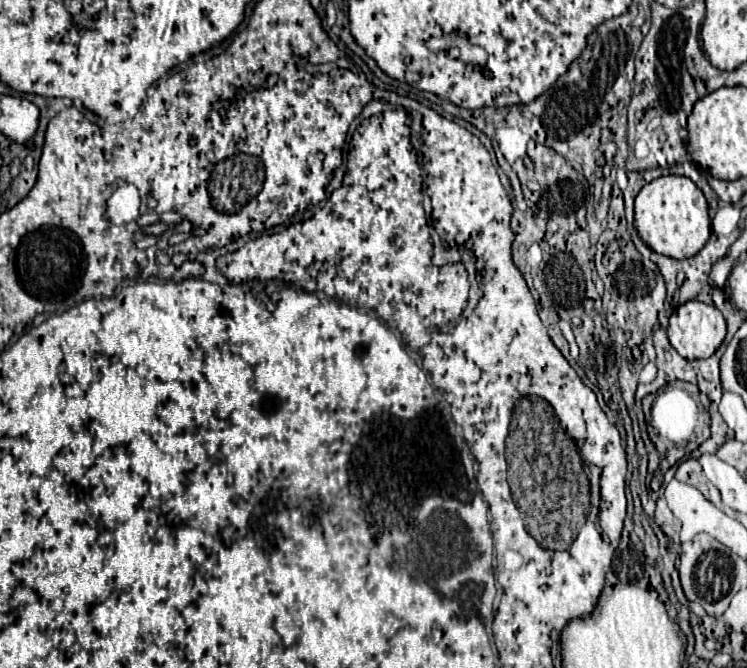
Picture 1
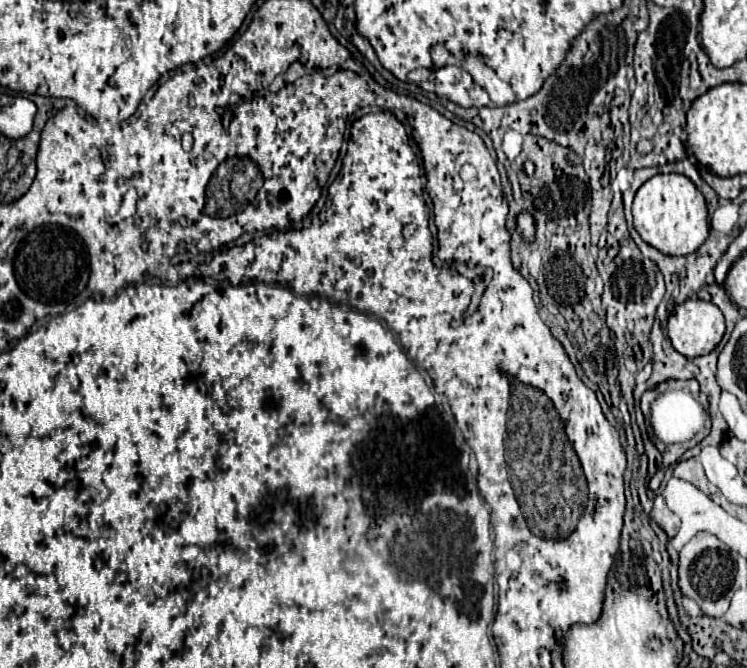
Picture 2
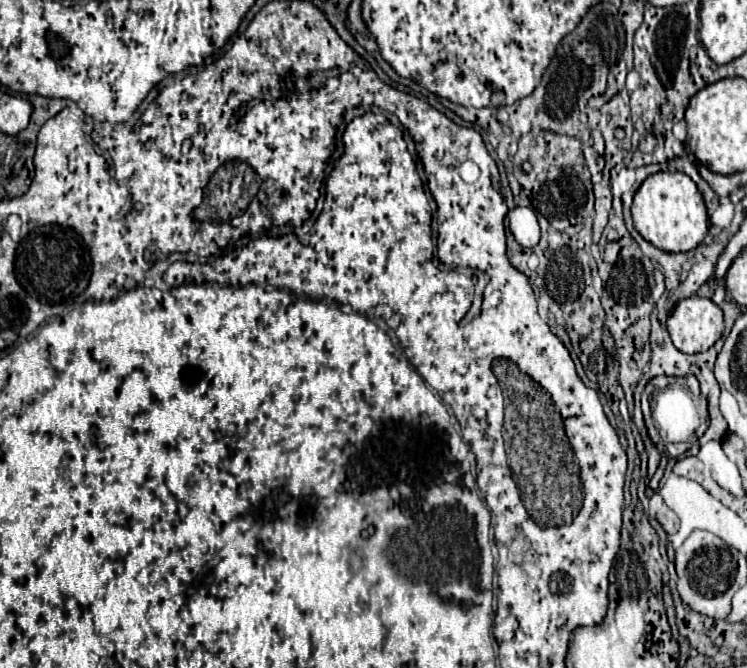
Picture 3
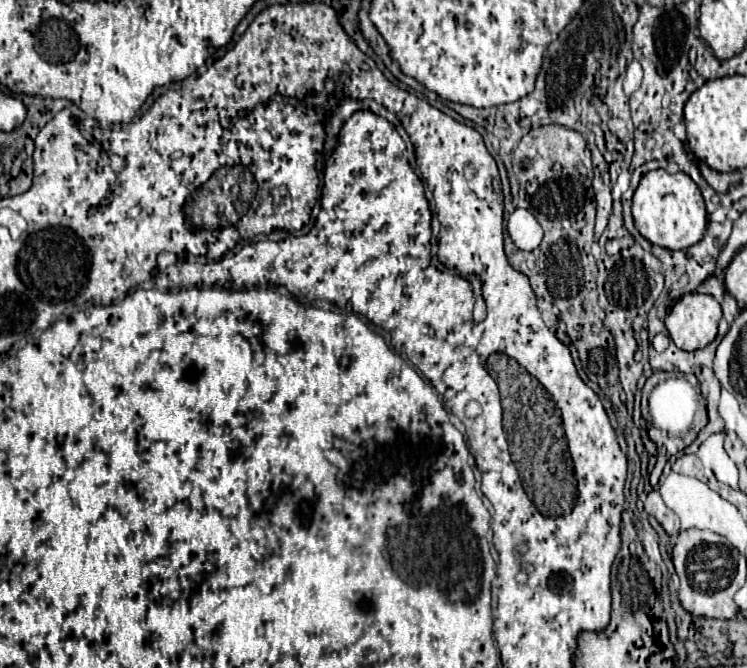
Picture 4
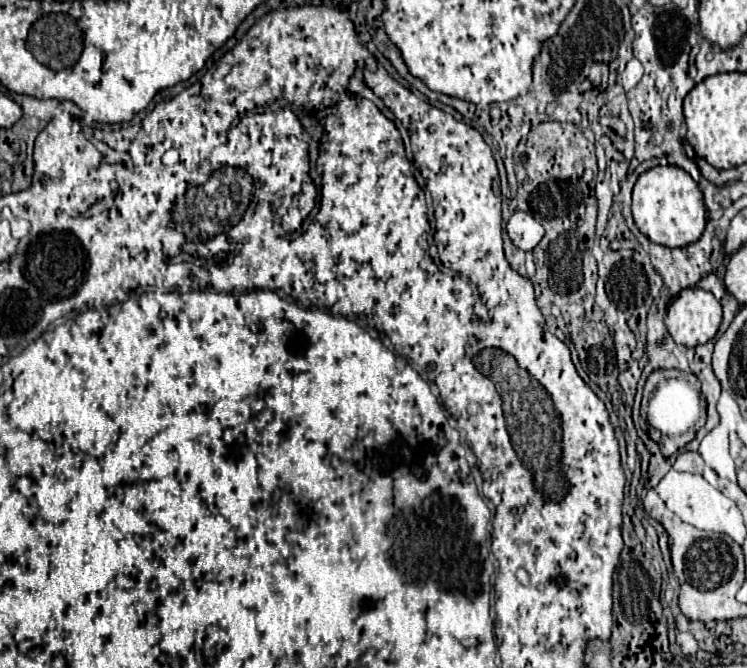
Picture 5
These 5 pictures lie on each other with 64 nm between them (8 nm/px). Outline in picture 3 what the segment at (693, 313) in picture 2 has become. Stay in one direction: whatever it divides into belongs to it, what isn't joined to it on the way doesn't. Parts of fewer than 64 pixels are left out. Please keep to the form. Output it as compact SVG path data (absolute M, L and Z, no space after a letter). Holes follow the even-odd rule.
M690 296L676 304L666 328L680 352L704 352L722 336L722 310L710 298Z

